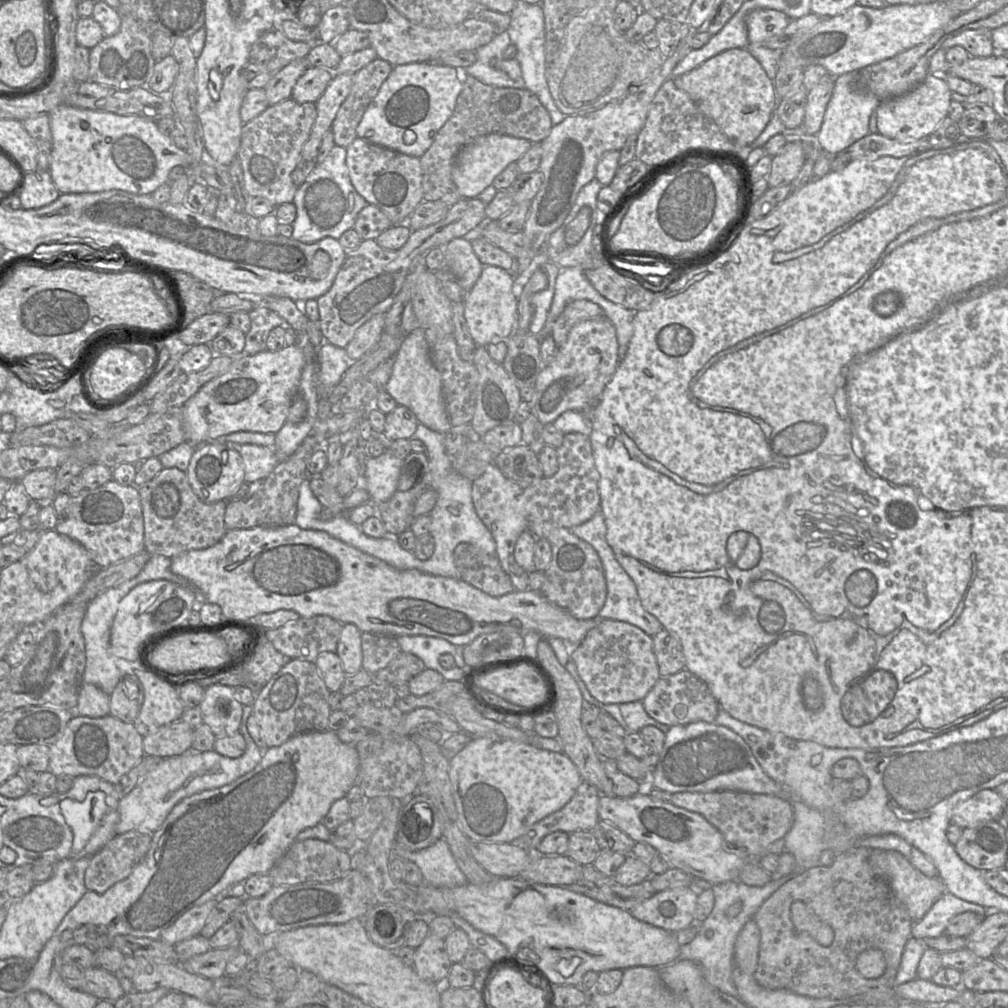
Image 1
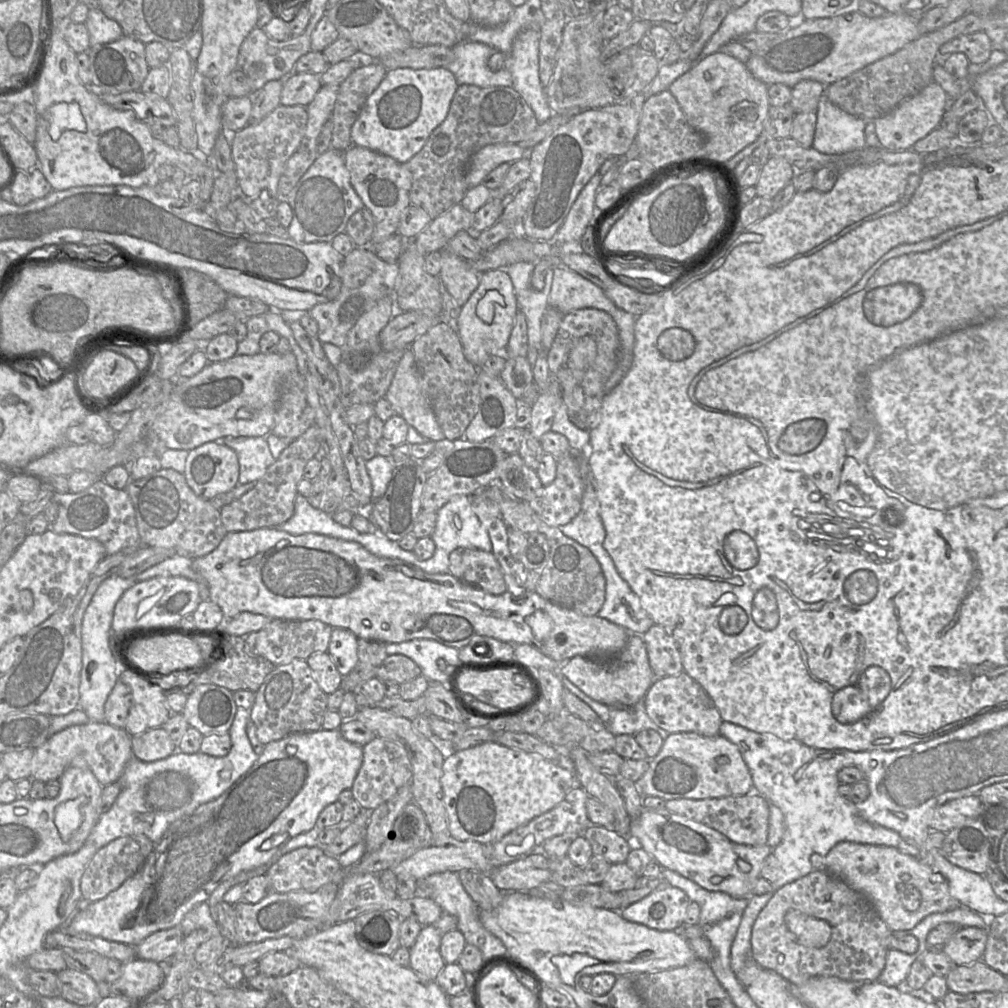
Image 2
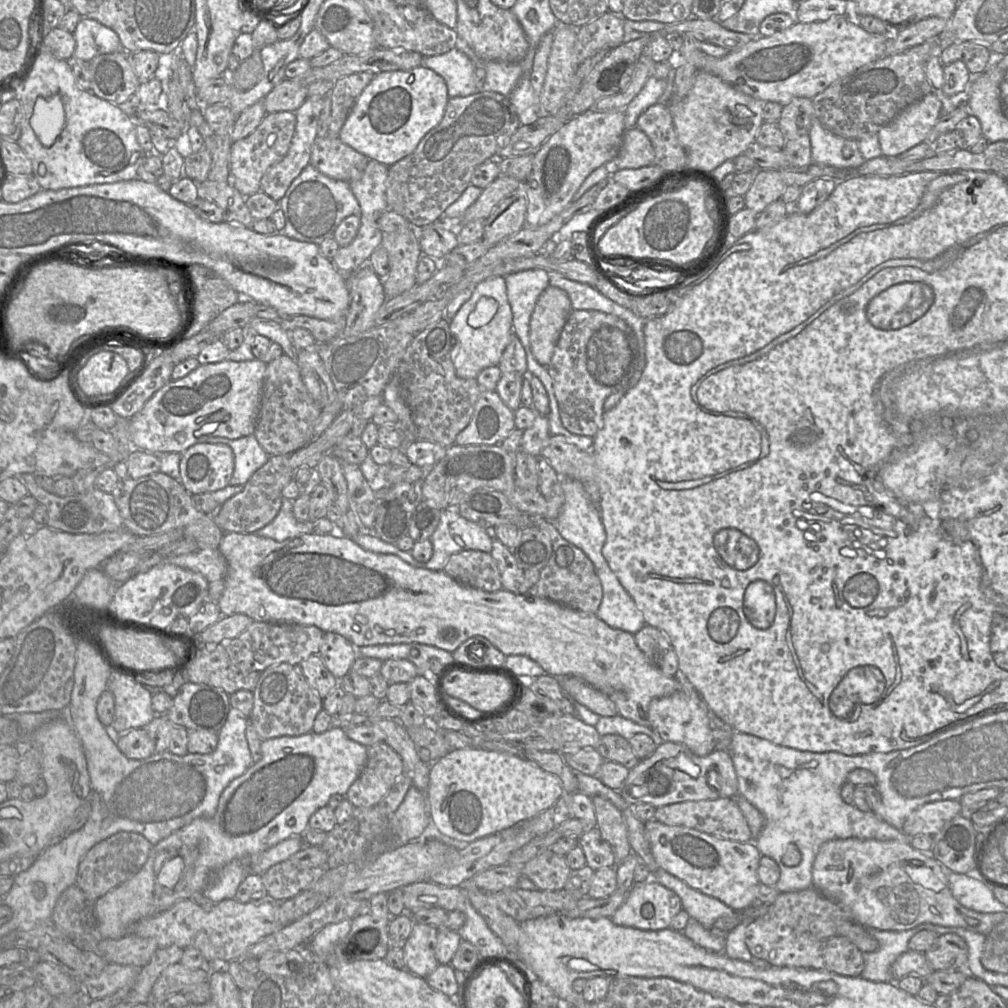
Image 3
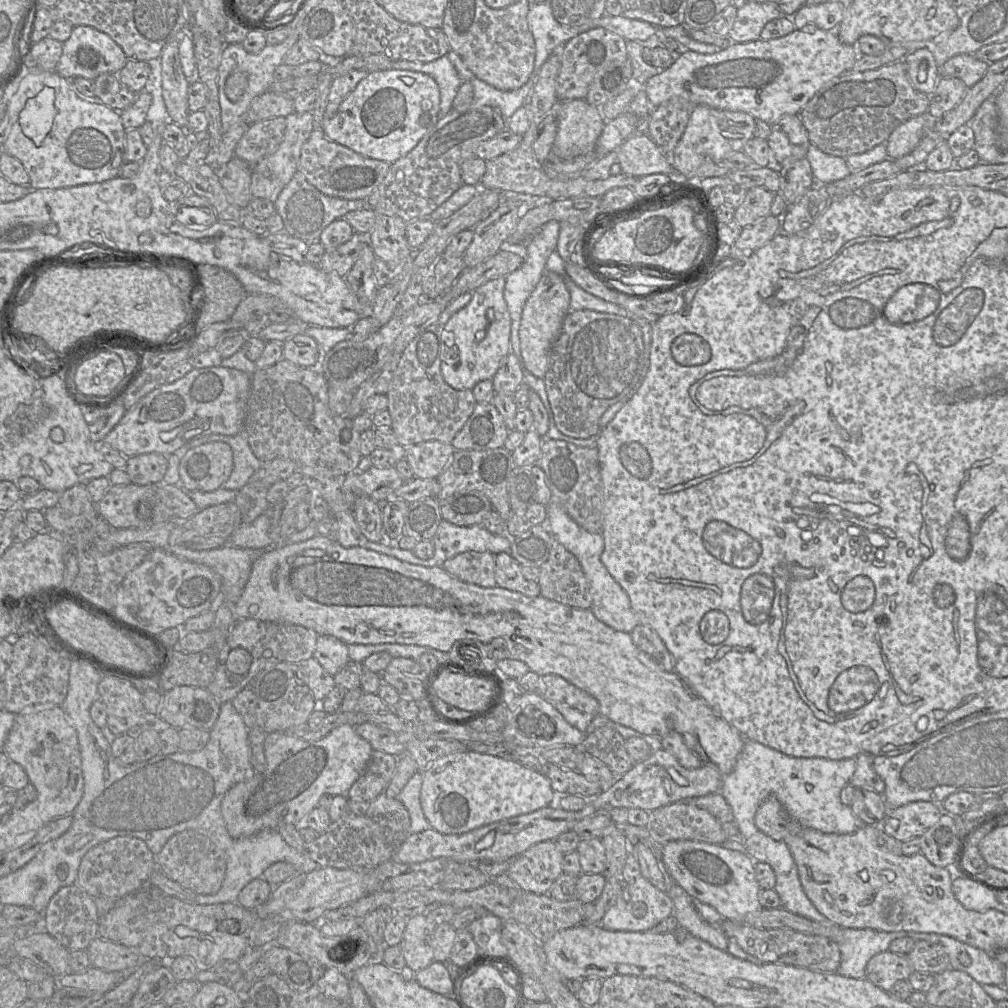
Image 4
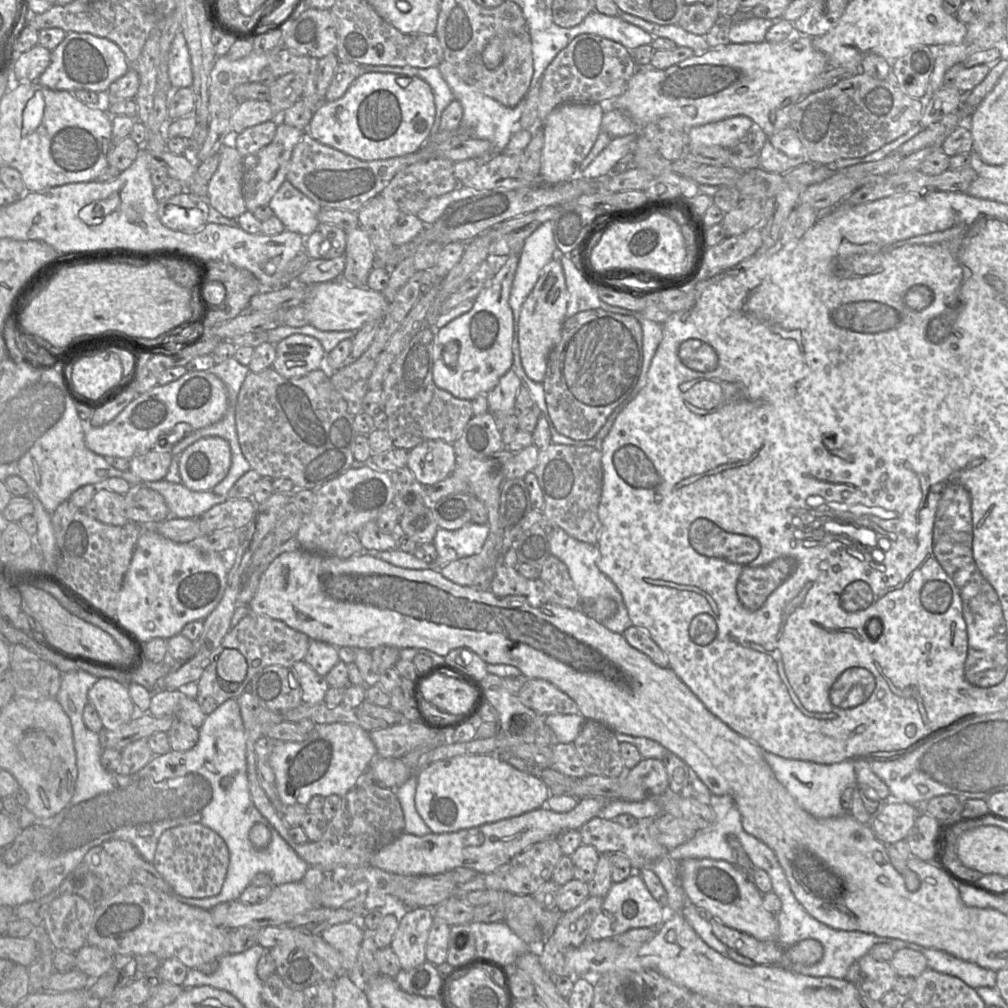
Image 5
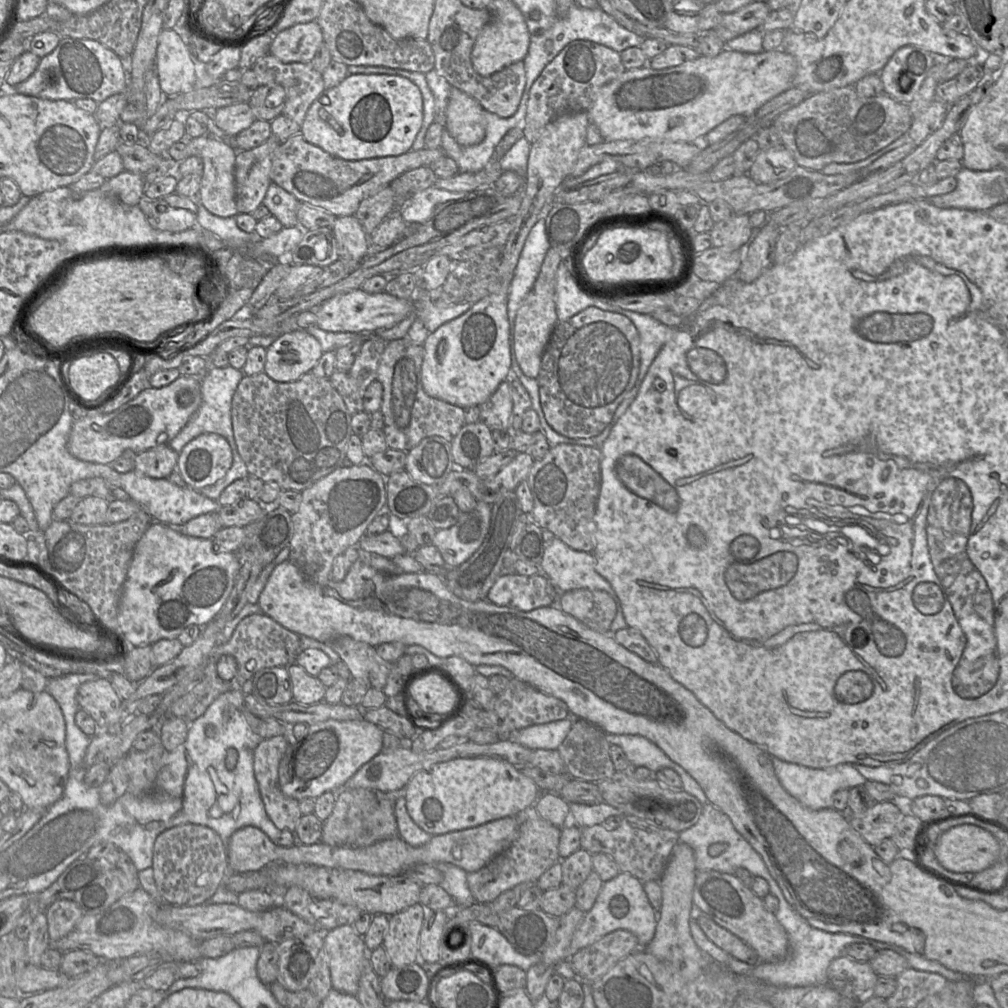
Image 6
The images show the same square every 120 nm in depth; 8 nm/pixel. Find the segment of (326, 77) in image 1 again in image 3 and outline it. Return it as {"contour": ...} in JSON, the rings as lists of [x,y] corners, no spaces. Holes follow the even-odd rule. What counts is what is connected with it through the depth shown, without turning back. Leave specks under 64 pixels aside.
{"contour":[[[284,78],[262,100],[266,113],[295,113],[308,98],[307,89],[298,79]]]}

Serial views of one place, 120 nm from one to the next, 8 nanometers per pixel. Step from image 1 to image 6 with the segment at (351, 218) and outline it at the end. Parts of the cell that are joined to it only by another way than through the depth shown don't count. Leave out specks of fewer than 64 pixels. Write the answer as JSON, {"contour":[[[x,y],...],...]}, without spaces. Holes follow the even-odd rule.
{"contour":[[[271,183],[268,187],[263,205],[283,227],[298,226],[297,209],[300,202],[292,194],[275,183]]]}

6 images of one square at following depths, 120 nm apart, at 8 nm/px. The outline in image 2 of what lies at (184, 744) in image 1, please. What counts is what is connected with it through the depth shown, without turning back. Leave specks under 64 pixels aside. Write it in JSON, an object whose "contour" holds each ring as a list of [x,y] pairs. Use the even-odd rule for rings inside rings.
{"contour":[[[163,727],[146,730],[132,737],[133,756],[145,761],[156,761],[166,758],[178,750]]]}

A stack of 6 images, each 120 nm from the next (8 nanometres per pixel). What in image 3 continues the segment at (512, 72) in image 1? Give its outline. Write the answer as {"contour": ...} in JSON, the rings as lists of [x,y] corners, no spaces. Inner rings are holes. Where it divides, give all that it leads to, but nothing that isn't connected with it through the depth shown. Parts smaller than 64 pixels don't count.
{"contour":[[[455,47],[441,55],[424,57],[421,66],[433,70],[445,80],[449,98],[479,92],[473,78],[475,65]]]}

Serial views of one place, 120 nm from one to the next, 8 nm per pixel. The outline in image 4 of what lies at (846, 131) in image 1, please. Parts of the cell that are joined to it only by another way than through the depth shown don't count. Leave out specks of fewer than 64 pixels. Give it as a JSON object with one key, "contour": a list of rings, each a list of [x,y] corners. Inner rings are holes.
{"contour":[[[810,143],[806,158],[810,162],[816,183],[826,185],[852,173],[846,159],[829,155]]]}

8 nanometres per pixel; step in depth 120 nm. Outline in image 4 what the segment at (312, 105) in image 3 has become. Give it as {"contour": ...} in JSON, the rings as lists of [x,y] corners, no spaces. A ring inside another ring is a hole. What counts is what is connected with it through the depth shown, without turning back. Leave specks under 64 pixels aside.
{"contour":[[[312,112],[292,113],[286,118],[284,138],[278,149],[259,163],[251,166],[251,194],[253,198],[261,198],[275,203],[284,187],[298,171],[301,148],[314,130]]]}

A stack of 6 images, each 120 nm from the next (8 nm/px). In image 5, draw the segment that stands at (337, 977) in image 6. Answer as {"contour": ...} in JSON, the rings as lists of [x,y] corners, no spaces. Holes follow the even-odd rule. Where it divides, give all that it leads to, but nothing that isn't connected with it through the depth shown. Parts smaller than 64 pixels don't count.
{"contour":[[[346,922],[333,925],[321,934],[325,942],[341,953],[343,971],[346,974],[353,968],[357,960],[364,937],[363,929],[355,922]]]}

